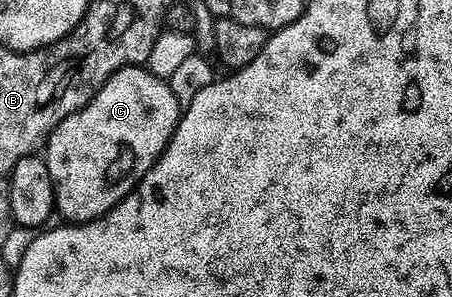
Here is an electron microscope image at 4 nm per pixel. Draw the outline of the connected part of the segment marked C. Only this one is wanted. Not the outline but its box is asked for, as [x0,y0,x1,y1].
[43,65,181,224]

